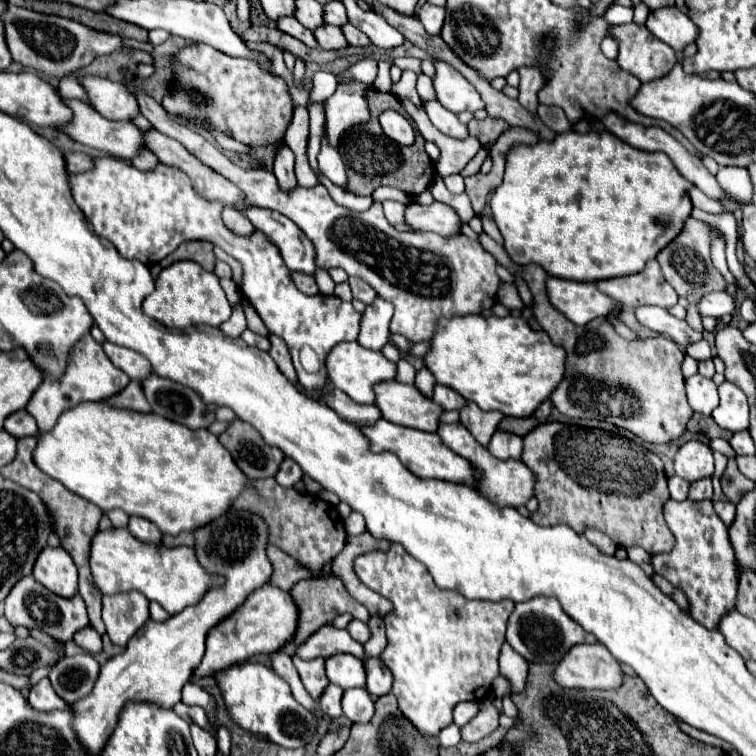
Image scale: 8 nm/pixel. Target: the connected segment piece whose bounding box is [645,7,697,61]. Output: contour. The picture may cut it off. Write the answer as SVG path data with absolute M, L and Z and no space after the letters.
M661 7L651 11L645 25L661 41L675 47L679 61L681 61L681 49L685 47L685 43L695 41L697 37L697 27L685 13L677 11L677 7Z

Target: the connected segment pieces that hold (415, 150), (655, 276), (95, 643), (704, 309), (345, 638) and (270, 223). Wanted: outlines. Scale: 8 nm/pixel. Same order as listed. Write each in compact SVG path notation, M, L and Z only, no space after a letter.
M373 117L369 123L363 123L359 127L353 127L347 131L339 145L341 159L345 159L347 175L349 175L349 187L347 191L355 195L371 195L377 187L389 185L405 191L407 195L419 195L425 189L431 187L435 179L435 169L429 169L429 155L425 153L425 139L419 137L415 131L415 143L405 147L389 139L377 117Z
M651 259L647 267L635 275L601 279L601 281L595 281L595 285L599 291L617 299L625 307L659 305L667 309L677 303L677 293L665 281L661 267L655 259Z
M85 627L85 629L77 631L75 637L73 637L73 641L79 647L83 647L85 651L89 651L89 653L101 651L101 635L97 631L93 631L93 627Z
M727 291L721 293L709 293L705 299L701 299L701 315L711 315L711 317L721 317L725 313L735 311L735 297Z
M325 625L319 631L315 631L295 651L295 655L299 655L301 659L315 659L315 657L329 659L331 655L337 655L337 653L351 653L359 659L365 657L363 645L359 641L353 641L353 637L345 629L335 629L331 625Z
M249 209L245 211L249 221L255 229L263 231L281 251L281 257L285 259L285 265L291 271L301 273L315 273L315 247L309 243L309 239L303 235L303 231L285 215L273 211L273 209Z

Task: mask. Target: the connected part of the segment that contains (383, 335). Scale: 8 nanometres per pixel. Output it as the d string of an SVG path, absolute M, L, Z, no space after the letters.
M375 297L371 305L363 311L361 331L357 341L373 351L381 351L381 347L389 341L389 321L393 317L393 305L381 297Z

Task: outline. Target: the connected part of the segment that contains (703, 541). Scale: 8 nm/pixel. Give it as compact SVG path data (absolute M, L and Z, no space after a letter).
M669 499L663 505L663 511L677 543L669 553L651 555L653 569L687 595L689 613L693 619L697 619L697 623L705 625L707 629L717 629L721 615L727 615L737 607L739 587L739 569L727 525L721 523L721 519L715 515L711 501Z

